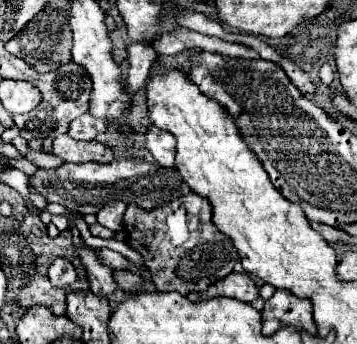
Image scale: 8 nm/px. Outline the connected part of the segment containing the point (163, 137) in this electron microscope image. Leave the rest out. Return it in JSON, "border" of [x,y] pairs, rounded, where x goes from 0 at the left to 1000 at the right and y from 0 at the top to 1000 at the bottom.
{"border":[[[423,366],[406,390],[406,424],[429,448],[440,477],[462,488],[485,483],[485,465],[490,465],[490,395],[485,390],[445,378],[440,366]]]}

